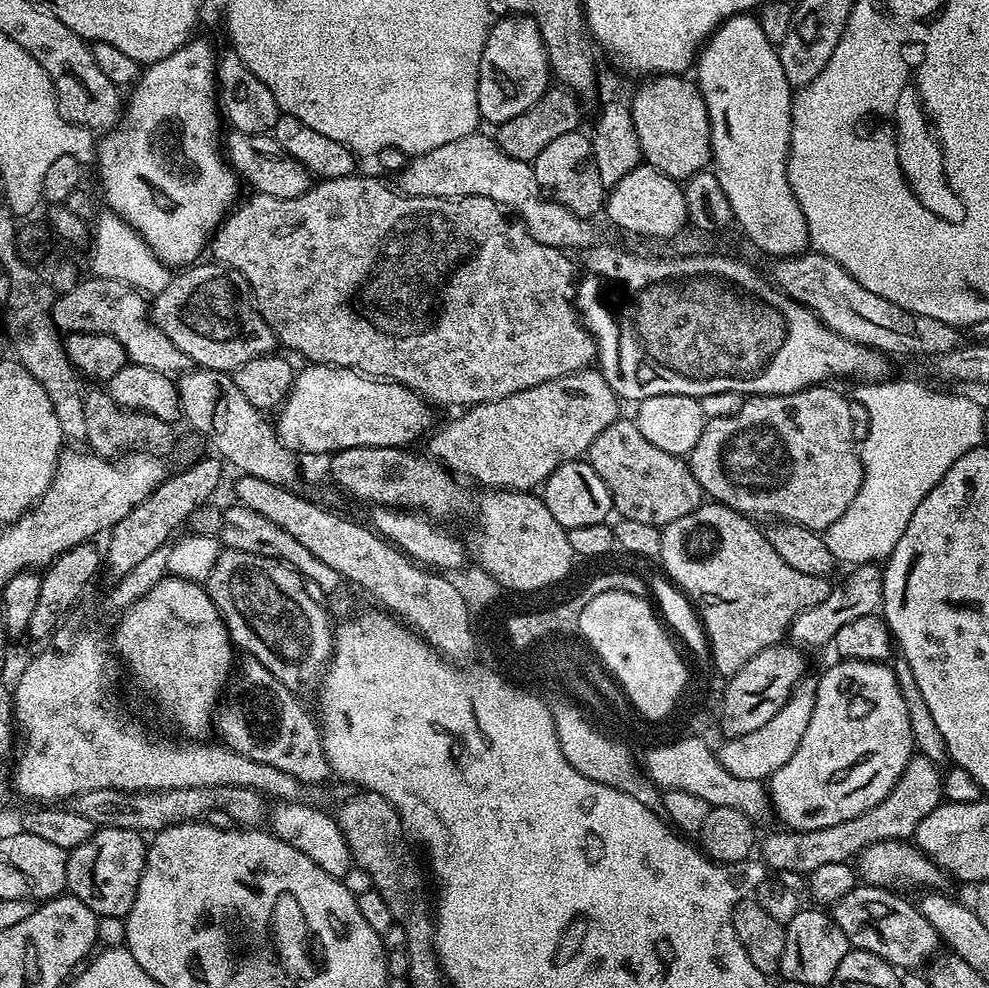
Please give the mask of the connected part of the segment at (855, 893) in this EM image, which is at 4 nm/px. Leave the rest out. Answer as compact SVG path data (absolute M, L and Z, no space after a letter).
M858 884L854 890L846 894L846 897L840 898L839 902L831 907L830 914L839 929L846 934L851 947L874 953L898 970L917 971L925 967L927 962L935 957L935 954L939 951L937 948L938 946L941 947L942 941L937 931L921 914L919 907L913 901L911 903L901 896L903 896L901 893L888 888Z

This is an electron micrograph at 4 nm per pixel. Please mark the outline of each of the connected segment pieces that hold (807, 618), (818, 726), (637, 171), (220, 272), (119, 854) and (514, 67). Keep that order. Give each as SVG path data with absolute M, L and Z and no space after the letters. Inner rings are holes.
M857 564L849 572L852 573L837 588L835 585L829 591L828 597L818 602L818 606L808 608L802 614L798 614L798 618L794 618L790 629L793 645L803 646L805 649L820 648L823 644L831 645L834 634L838 634L838 630L846 626L846 622L854 622L854 618L874 616L881 611L884 603L884 573L881 565Z
M837 659L833 668L818 676L816 683L816 705L810 714L810 726L798 742L790 762L770 777L768 795L772 801L772 812L781 820L785 829L793 832L826 830L866 814L902 778L902 770L912 761L914 745L910 734L910 718L906 714L906 702L898 686L895 667L885 662L862 662L861 660Z
M641 162L622 182L607 193L606 214L620 228L652 240L668 240L689 227L683 187L673 176L662 174L654 165Z
M197 262L171 277L168 285L155 293L150 311L157 326L186 354L193 365L212 371L235 373L242 362L275 353L278 341L248 291L246 278L226 264Z
M97 827L95 834L86 838L82 846L68 852L67 891L86 902L97 917L127 917L138 894L138 882L142 882L147 853L148 844L141 833L129 828Z
M528 14L514 15L499 17L488 29L478 78L478 106L484 114L515 114L530 110L530 106L534 106L534 102L538 102L550 87L548 52L536 21Z

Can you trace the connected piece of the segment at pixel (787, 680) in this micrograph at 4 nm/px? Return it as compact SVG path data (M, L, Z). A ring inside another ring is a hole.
M781 642L762 650L754 658L750 658L750 662L742 666L742 670L727 677L723 700L718 705L718 724L720 722L724 727L725 737L750 734L766 726L766 722L770 722L770 718L774 718L774 714L778 714L778 710L786 706L786 702L792 697L792 691L806 676L803 654L805 655L799 647Z

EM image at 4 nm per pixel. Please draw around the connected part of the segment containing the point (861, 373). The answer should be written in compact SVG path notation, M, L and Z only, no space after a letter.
M596 242L583 253L583 275L579 277L574 289L574 303L582 317L585 328L591 332L597 344L598 370L610 382L621 401L639 402L655 395L688 395L701 397L706 394L735 394L741 392L741 397L753 396L785 396L801 392L804 388L820 386L827 376L849 376L855 382L879 382L889 375L889 357L867 348L858 342L842 338L834 330L826 327L806 306L791 300L785 292L781 292L771 279L759 276L748 264L735 260L732 256L676 256L673 260L663 260L660 256L639 256L636 252L627 252L616 244L600 244Z

